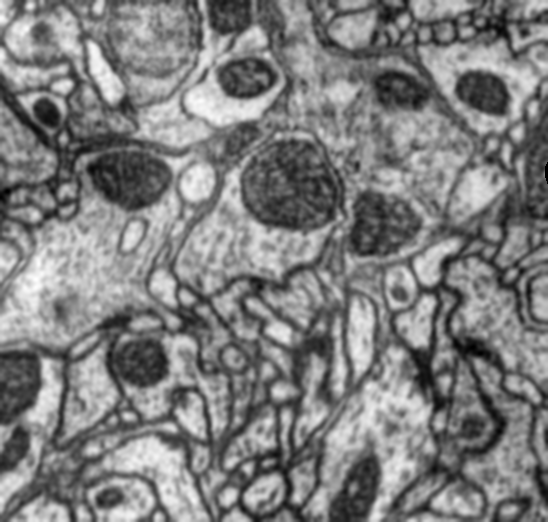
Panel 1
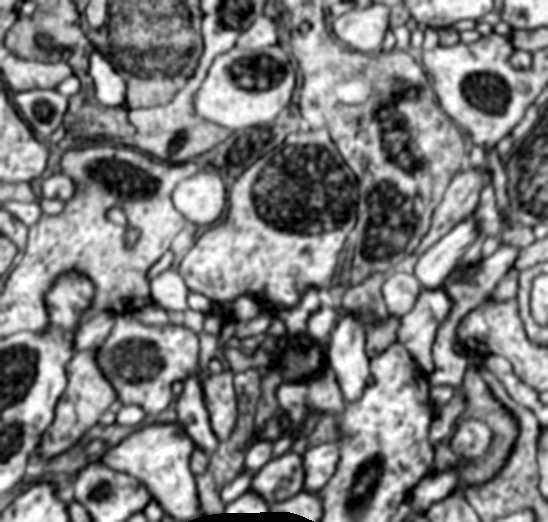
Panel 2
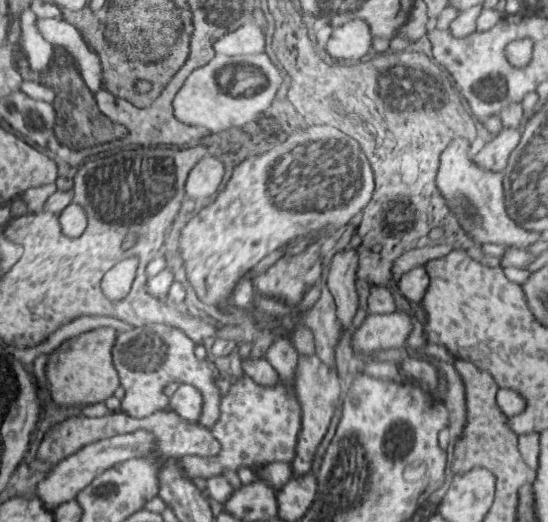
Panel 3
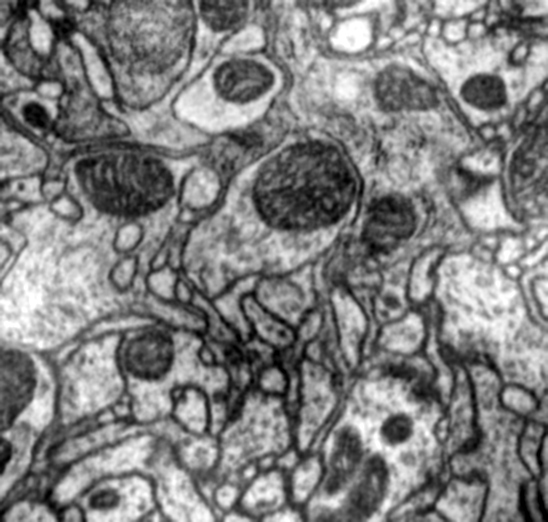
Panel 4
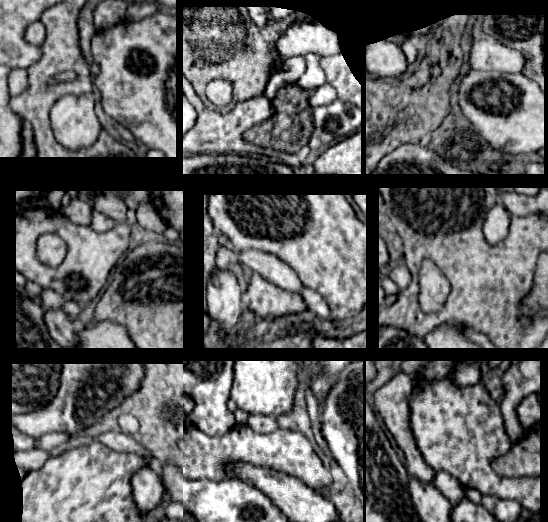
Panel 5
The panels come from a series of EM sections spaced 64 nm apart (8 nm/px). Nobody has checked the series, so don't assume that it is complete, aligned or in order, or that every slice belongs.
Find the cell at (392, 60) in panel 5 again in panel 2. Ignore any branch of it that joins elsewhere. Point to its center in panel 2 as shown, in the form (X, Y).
(362, 30)

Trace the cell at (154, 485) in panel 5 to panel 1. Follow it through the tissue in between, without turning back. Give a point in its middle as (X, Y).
(428, 268)

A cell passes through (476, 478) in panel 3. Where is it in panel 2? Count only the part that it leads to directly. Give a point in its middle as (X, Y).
(455, 515)

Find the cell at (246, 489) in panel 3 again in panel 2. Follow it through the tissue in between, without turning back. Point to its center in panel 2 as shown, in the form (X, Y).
(266, 482)

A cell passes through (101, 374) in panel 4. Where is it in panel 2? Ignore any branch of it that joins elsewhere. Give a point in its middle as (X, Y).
(89, 394)

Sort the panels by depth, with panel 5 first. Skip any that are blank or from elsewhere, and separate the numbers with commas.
5, 3, 4, 1, 2

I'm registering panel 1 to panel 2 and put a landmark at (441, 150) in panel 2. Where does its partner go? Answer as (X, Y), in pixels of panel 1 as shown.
(442, 153)

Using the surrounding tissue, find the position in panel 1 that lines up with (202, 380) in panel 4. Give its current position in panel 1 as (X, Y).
(200, 384)

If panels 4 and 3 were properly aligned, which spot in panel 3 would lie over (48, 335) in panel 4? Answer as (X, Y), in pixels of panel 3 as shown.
(31, 335)

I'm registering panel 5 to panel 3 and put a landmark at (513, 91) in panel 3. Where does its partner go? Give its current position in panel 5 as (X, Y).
(55, 286)

